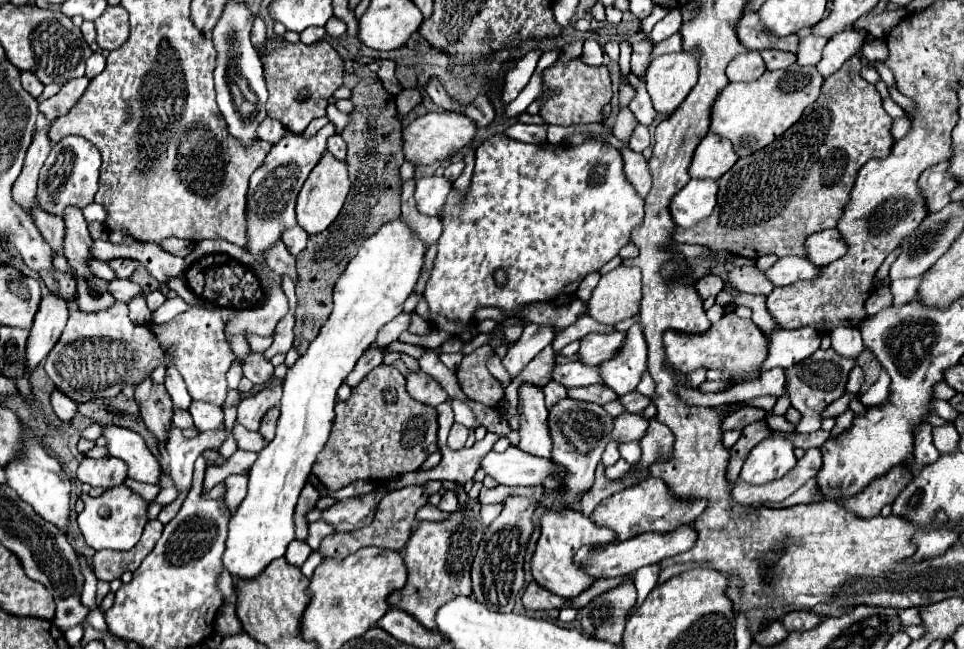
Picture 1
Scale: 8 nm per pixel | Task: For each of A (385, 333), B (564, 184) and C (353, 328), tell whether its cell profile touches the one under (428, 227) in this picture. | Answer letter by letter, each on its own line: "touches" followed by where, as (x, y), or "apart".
A: apart
B: touches (442, 228)
C: touches (412, 232)

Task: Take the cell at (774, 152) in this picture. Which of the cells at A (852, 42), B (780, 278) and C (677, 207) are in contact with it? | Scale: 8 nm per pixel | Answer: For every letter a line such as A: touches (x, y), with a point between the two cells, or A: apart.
A: touches (841, 67)
B: touches (791, 254)
C: touches (704, 218)

